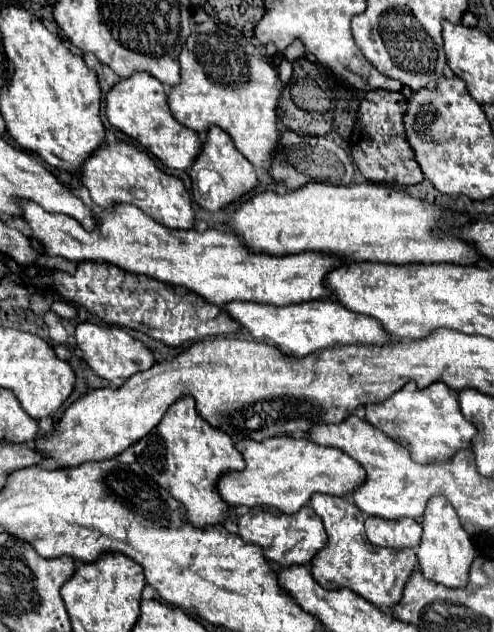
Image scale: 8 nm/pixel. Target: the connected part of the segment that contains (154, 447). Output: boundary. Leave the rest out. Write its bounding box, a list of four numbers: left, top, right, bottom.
[133,396,245,526]

